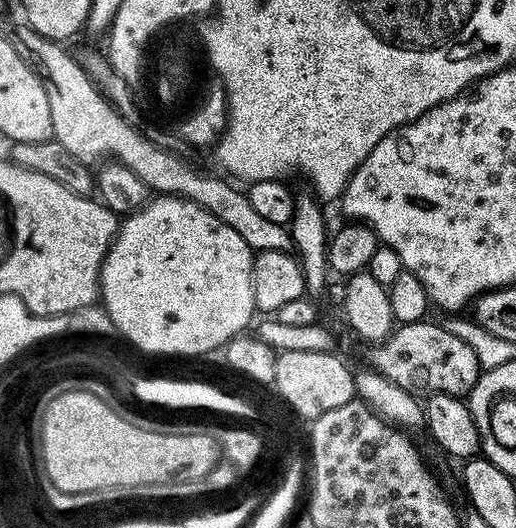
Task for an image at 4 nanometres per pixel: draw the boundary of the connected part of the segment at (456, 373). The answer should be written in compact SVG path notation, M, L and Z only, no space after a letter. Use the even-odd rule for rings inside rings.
M417 320L395 327L388 339L374 352L373 367L389 381L413 396L424 398L436 393L469 395L482 373L482 367L470 346L441 323ZM383 347L383 348L382 348Z

